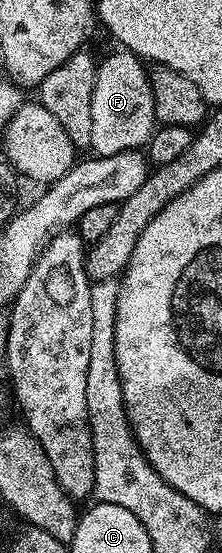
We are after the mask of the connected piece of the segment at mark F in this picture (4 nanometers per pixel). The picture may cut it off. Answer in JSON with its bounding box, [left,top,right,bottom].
[91,49,155,158]

